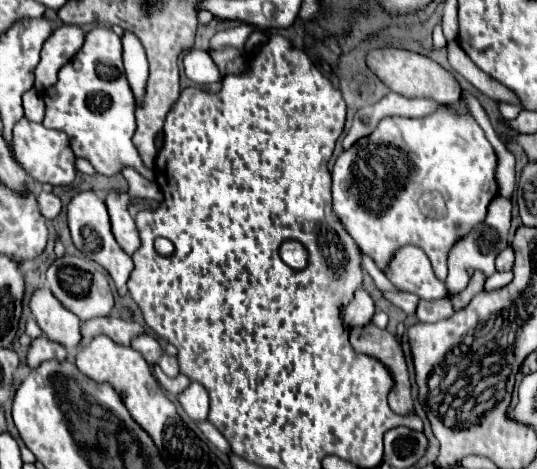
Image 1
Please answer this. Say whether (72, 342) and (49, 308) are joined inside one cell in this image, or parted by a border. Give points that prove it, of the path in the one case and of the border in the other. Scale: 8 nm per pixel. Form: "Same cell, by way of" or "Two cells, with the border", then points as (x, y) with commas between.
Same cell, by way of (56, 326)

